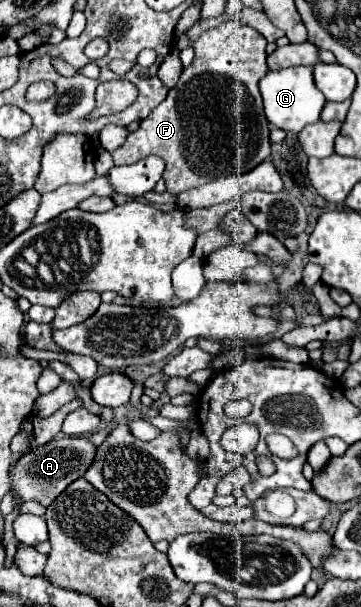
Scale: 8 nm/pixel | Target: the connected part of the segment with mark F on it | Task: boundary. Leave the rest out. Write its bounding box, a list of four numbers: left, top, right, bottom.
[112,18,270,194]

